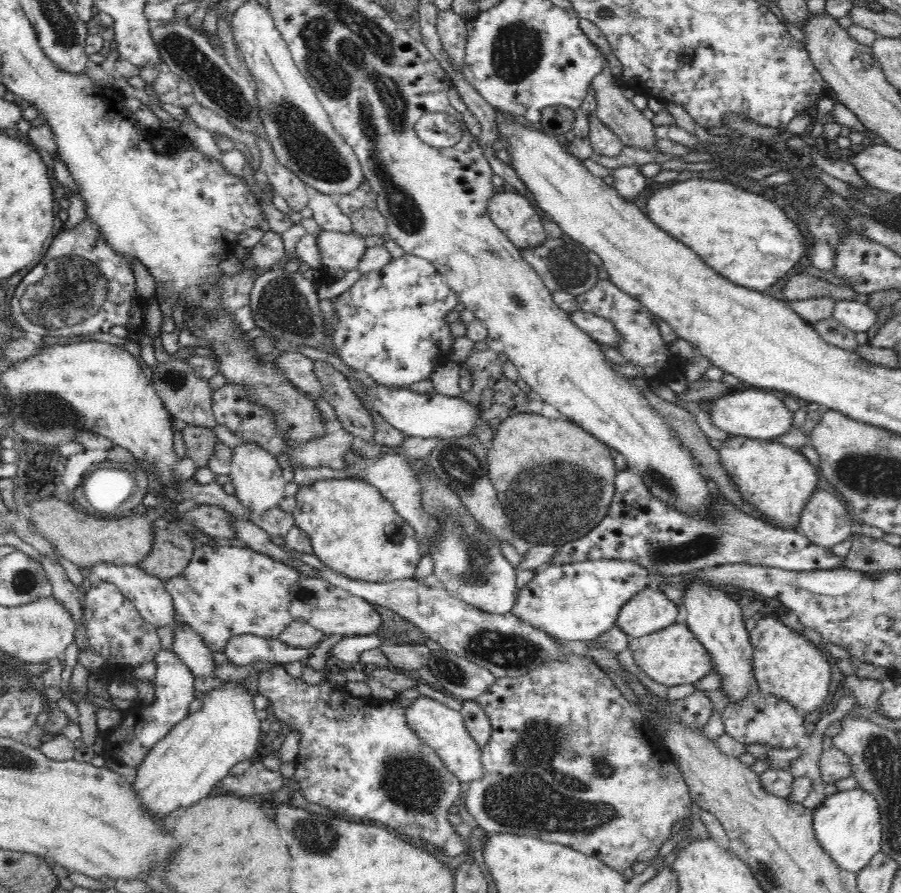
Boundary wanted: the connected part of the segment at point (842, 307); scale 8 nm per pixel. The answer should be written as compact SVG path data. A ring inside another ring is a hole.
M841 300L834 304L833 317L854 332L866 332L877 322L877 314L867 303Z

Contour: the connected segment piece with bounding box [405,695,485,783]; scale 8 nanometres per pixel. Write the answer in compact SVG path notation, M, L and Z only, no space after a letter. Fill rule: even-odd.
M421 695L405 708L405 718L407 725L416 733L416 736L442 759L458 780L469 783L483 777L485 772L481 763L481 747L469 736L460 711Z

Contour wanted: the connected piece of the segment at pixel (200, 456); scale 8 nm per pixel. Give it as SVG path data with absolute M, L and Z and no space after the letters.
M187 425L181 433L186 444L185 456L192 458L196 466L206 467L218 444L218 438L214 430Z

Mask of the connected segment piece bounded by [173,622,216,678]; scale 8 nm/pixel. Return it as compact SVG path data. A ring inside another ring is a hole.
M179 622L174 636L173 651L196 678L214 677L216 662L212 657L212 651L188 624Z

